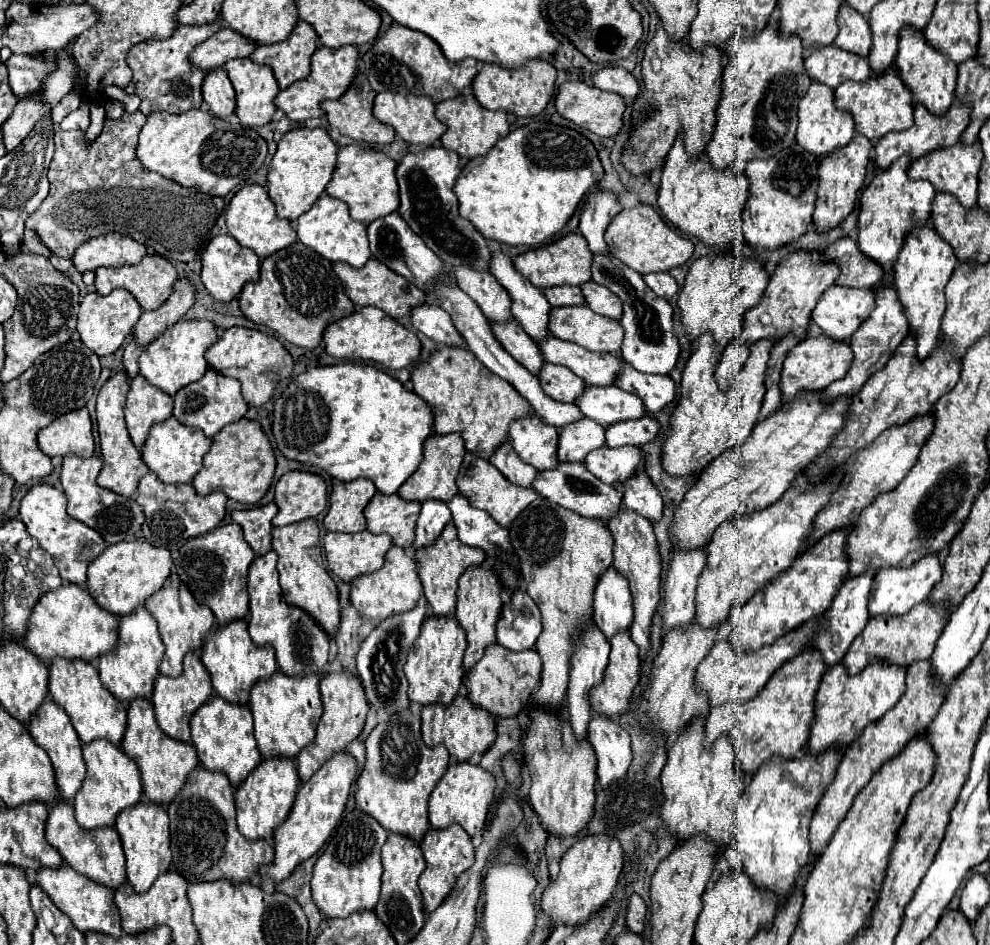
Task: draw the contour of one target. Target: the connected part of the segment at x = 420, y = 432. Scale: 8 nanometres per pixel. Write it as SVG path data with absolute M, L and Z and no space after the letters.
M338 363L326 367L312 367L292 379L276 397L272 411L272 435L278 451L304 465L318 467L338 481L352 481L358 477L372 479L380 493L392 495L412 475L422 461L422 443L432 433L434 417L428 405L404 389L400 381L364 363Z

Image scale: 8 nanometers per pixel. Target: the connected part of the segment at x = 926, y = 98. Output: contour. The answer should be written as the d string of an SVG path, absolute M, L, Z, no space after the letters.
M902 29L900 43L898 43L896 69L902 77L902 83L912 91L912 105L924 105L932 115L944 115L950 109L950 105L954 101L958 67L954 61L950 61L948 55L934 51L926 43L922 31Z

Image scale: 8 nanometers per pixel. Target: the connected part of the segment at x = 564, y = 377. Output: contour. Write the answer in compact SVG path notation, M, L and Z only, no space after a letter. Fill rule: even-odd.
M544 363L536 377L540 381L542 391L554 401L562 401L562 403L574 403L586 385L570 369L552 363Z

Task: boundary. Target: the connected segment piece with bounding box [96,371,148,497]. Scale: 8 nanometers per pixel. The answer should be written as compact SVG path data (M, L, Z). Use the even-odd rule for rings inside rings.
M118 371L114 377L110 377L100 393L98 393L98 401L96 401L96 419L98 419L98 435L100 435L100 451L102 451L102 471L98 475L98 485L104 489L110 489L122 497L132 497L136 493L138 481L148 473L146 463L142 463L140 459L140 451L134 447L128 431L126 431L126 423L124 423L124 397L128 391L128 379L126 375L122 375L122 371Z

